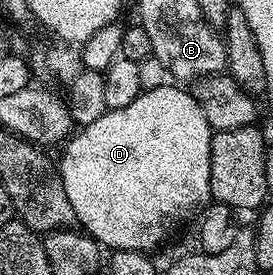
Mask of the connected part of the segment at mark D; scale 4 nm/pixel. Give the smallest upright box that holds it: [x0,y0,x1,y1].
[59,85,214,252]

